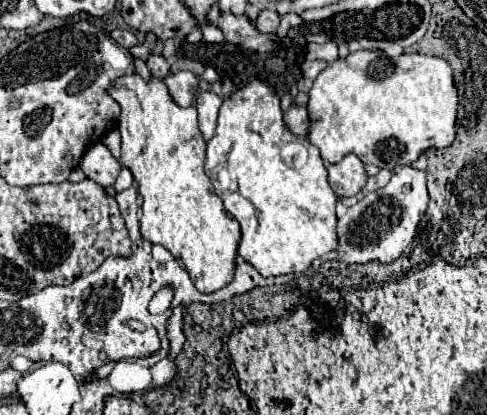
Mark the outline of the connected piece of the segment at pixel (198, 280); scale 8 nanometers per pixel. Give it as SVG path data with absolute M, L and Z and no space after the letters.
M138 74L118 78L108 90L120 104L122 114L118 118L118 130L122 134L122 164L128 166L138 182L140 196L144 198L140 232L152 244L164 246L176 260L182 260L196 290L202 294L216 292L228 286L234 278L236 254L240 244L240 224L224 210L222 200L214 194L212 182L204 172L206 142L198 130L196 108L180 108L168 96L166 84L160 78L144 82Z

